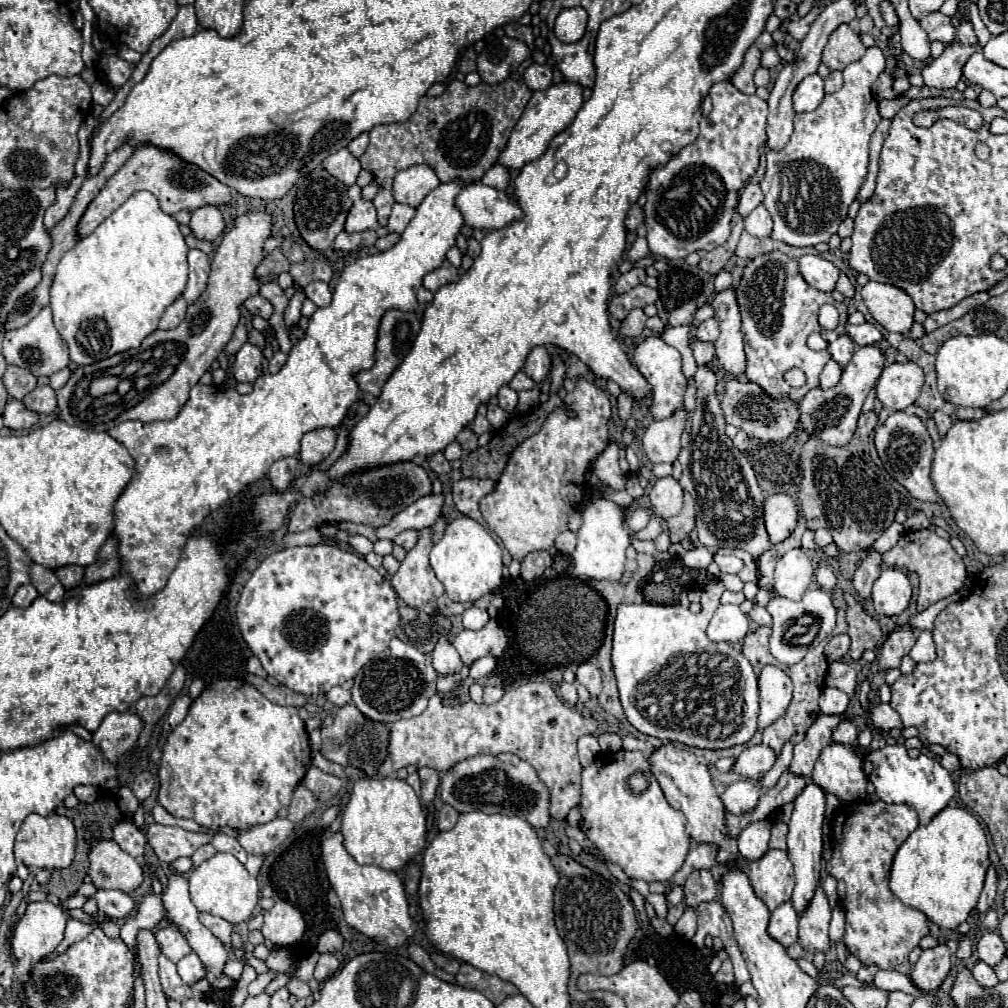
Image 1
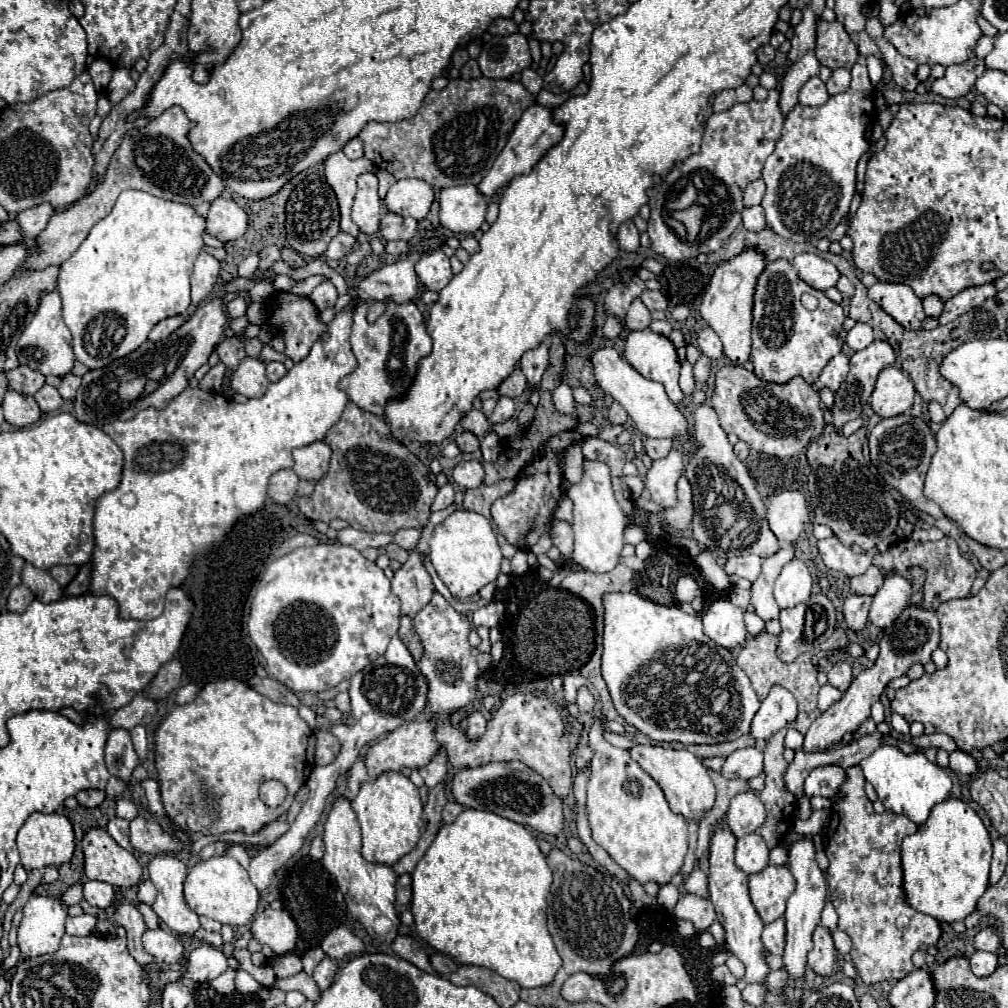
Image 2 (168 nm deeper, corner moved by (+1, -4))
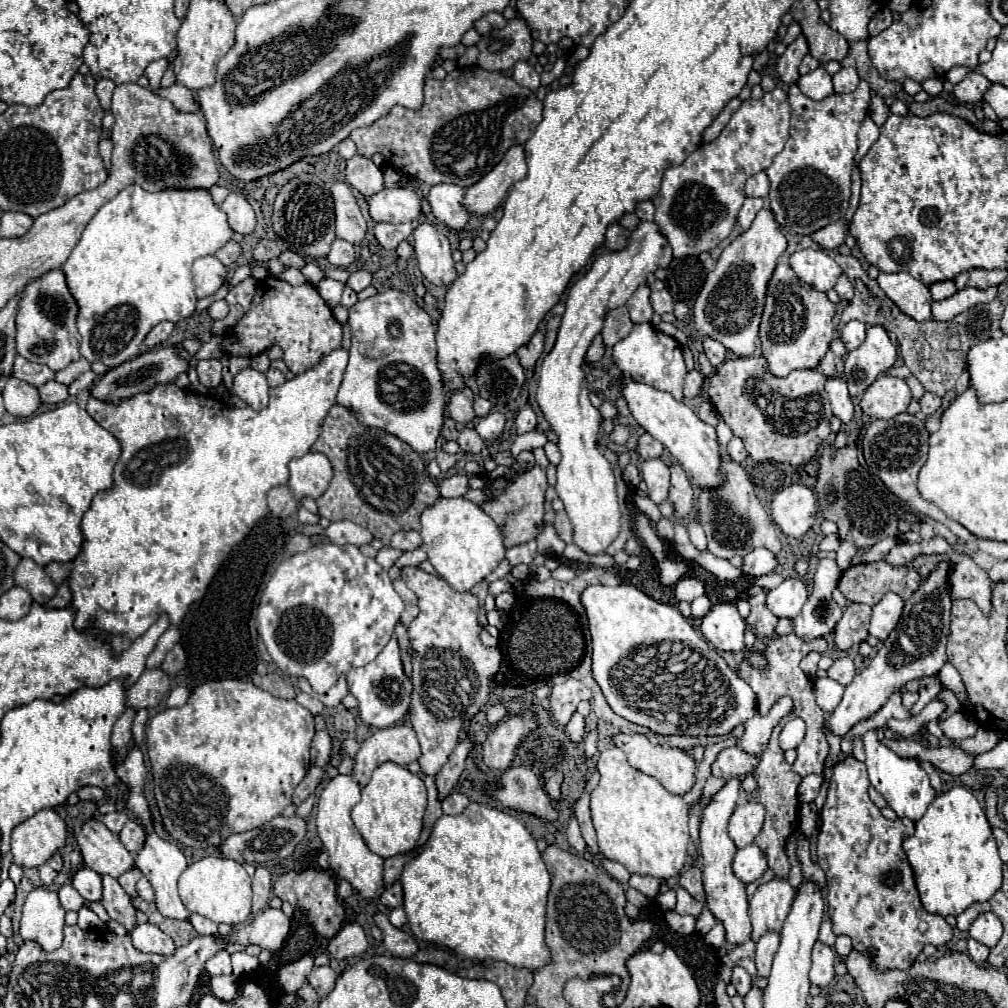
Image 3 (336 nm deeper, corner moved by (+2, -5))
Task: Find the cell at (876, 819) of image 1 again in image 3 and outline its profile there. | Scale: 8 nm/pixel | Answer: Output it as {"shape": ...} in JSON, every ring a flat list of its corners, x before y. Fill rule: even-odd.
{"shape":[[848,756,844,762,836,764,834,766,834,774,830,778,830,786,828,786,828,796,826,796,826,802,824,802,824,808,820,812,820,836,818,836,818,864,820,868,824,870,826,874,826,880,828,880,828,912,830,912,830,918,832,918,832,924,834,924,834,934,846,934,852,938,852,946,856,952,860,954,866,954,872,958,872,968,880,970,880,972,886,972,886,970,906,970,914,964,916,956,922,952,922,948,926,944,934,944,934,946,940,946,940,944,946,944,950,938,952,938,952,928,946,924,946,920,938,914,928,914,922,904,920,904,920,898,918,898,918,890,916,890,916,884,914,884,914,874,912,874,912,868,906,860,906,854,902,852,902,840,906,836,912,836,914,834,914,822,908,820,908,818,898,818,898,820,886,820,880,810,872,804,872,800,868,798,868,774,866,774,866,766,864,762,858,762,854,756],[920,922,926,922,928,924,928,930,924,934,920,934,918,930,918,924]]}

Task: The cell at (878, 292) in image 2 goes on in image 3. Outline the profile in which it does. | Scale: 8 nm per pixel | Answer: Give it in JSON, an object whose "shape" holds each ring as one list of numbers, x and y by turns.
{"shape":[[880,272,880,276,876,278,880,288,886,292,886,296,912,320,916,322,924,322,930,320,930,306,932,306,932,296,928,286,924,286,922,282,914,280,910,274,906,272,898,272,898,274,884,274]]}

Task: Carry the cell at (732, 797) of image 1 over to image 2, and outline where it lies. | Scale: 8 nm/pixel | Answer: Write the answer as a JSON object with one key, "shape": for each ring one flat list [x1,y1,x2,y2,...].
{"shape":[[755,791,739,793,731,799,727,809,727,825,735,837,753,833,765,819,765,807]]}

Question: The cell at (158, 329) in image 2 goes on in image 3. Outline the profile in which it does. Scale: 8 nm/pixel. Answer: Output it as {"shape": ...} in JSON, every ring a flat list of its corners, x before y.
{"shape":[[160,322,158,326,154,326,154,328,148,332,144,344,146,344,148,348,156,348,158,344,162,344,162,342,172,334,172,330,174,330,174,324,172,324,172,322]]}

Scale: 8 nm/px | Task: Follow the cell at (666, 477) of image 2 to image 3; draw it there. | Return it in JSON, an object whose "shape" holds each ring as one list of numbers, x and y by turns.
{"shape":[[646,460,642,466,642,480,648,486,648,496,652,502,660,504,668,500,668,490,670,490,670,468,664,460]]}

